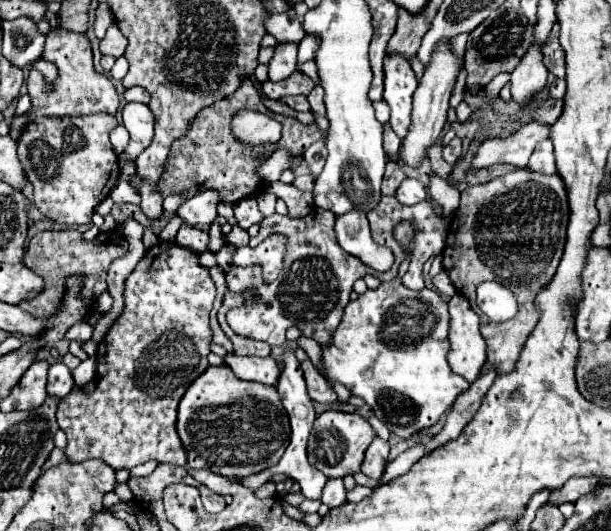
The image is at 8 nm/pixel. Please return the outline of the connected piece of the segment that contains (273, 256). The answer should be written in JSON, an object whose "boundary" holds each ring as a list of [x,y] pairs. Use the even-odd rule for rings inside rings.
{"boundary":[[[270,236],[256,248],[250,248],[250,246],[238,248],[234,252],[232,266],[262,266],[264,282],[270,284],[270,280],[276,280],[276,276],[282,270],[284,250],[286,250],[286,238]]]}

